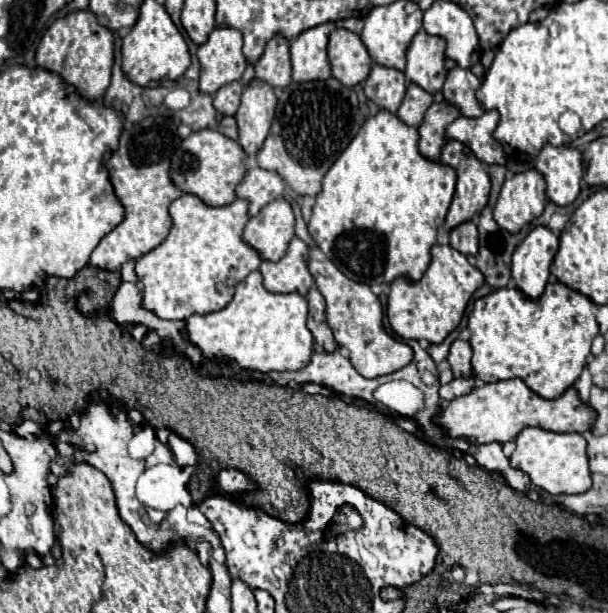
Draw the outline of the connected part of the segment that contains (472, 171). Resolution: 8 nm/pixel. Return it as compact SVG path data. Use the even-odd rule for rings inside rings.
M447 140L447 144L443 146L441 150L441 162L449 164L455 168L457 172L457 186L455 186L455 196L453 196L453 202L449 206L449 212L447 212L447 218L445 218L445 230L453 230L453 226L459 226L461 222L467 222L469 218L473 218L475 214L479 214L483 208L485 208L485 202L489 198L489 190L491 190L491 184L489 184L489 174L487 170L483 168L483 164L477 160L477 156L465 146L461 144L459 140Z

